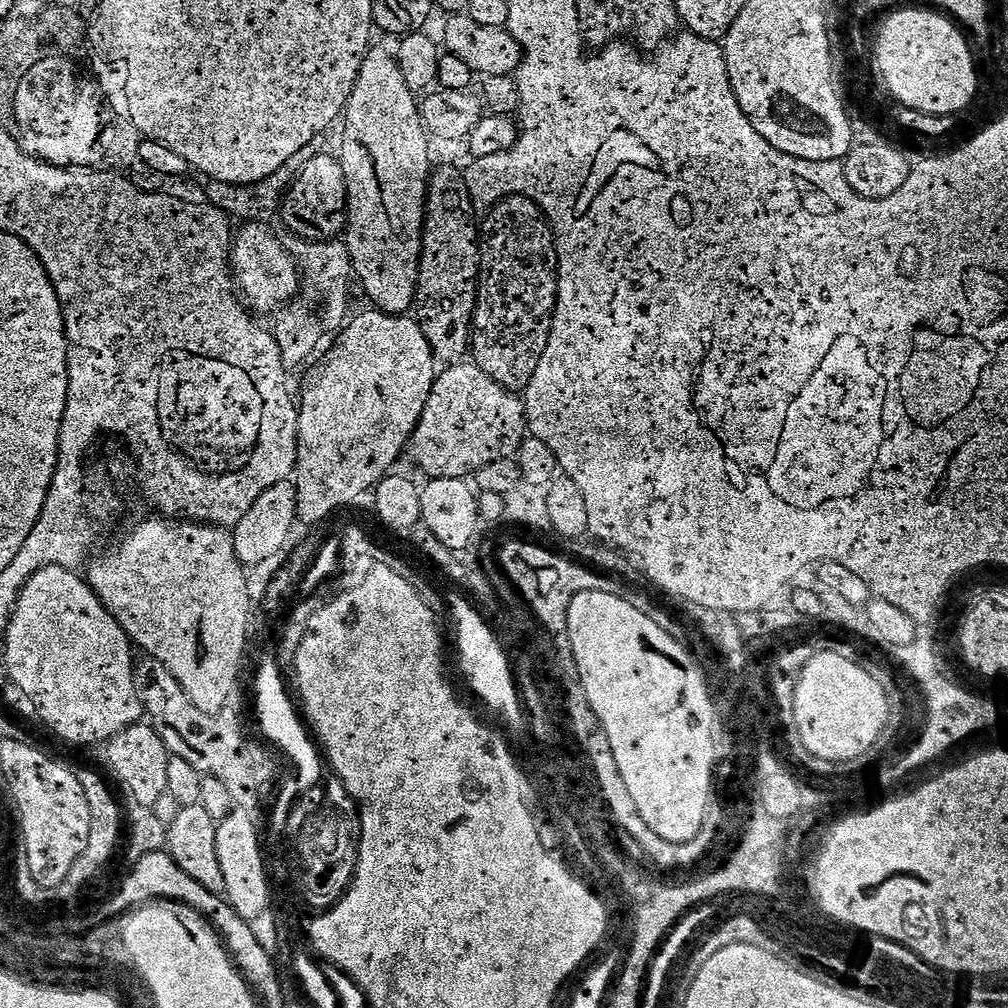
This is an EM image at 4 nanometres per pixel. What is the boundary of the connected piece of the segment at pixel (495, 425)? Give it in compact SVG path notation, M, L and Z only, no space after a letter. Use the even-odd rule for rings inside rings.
M475 362L461 363L460 368L460 428L456 428L456 368L445 367L437 375L432 393L428 395L426 406L422 410L420 420L412 431L410 453L416 464L429 477L445 476L446 478L471 477L471 472L479 473L482 468L504 457L515 457L520 451L520 443L526 438L526 421L524 405L513 400L512 396L502 391L502 386L490 374L486 374Z

